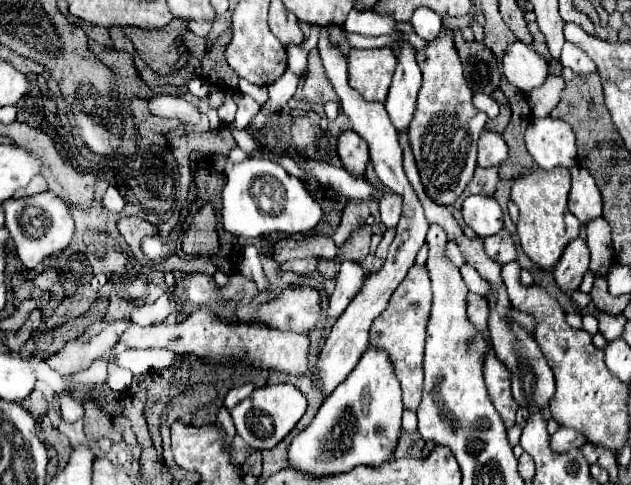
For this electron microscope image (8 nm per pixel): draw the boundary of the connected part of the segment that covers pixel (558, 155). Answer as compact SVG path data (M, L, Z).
M535 117L525 129L525 143L541 169L571 169L577 163L575 133L561 119Z

